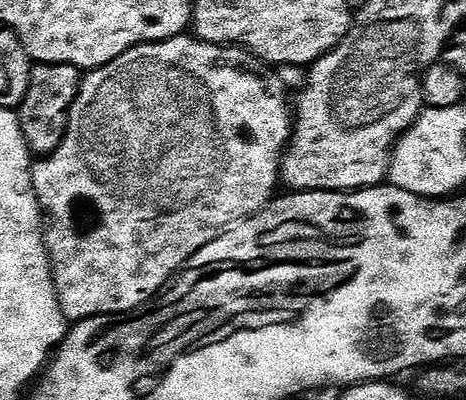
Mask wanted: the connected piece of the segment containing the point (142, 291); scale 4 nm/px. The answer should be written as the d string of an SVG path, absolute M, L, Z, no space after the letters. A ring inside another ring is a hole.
M183 34L151 44L137 44L132 50L120 54L120 58L85 73L60 146L50 155L35 159L30 170L34 193L44 217L50 273L54 275L60 310L67 321L116 316L153 300L193 256L208 246L208 242L220 238L222 232L227 232L235 224L250 219L275 199L277 188L280 188L282 158L294 131L295 117L292 115L292 100L286 97L288 89L281 75L257 72L258 67L259 61L241 47L213 44L198 39L197 35Z

